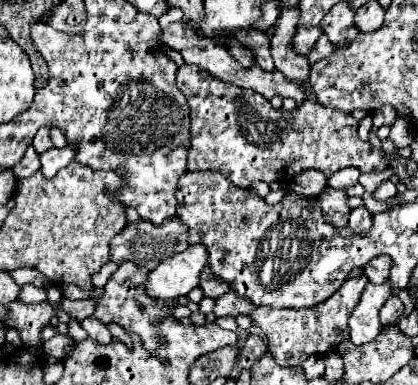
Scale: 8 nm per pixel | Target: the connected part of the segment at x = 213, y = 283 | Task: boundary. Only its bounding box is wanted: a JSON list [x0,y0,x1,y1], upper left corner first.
[199,265,231,299]

